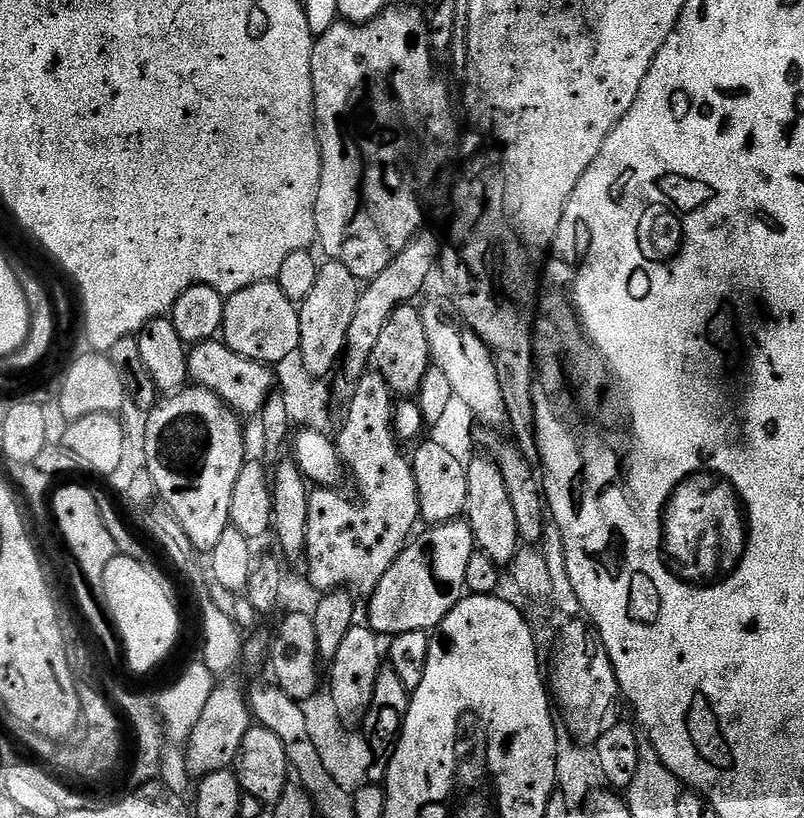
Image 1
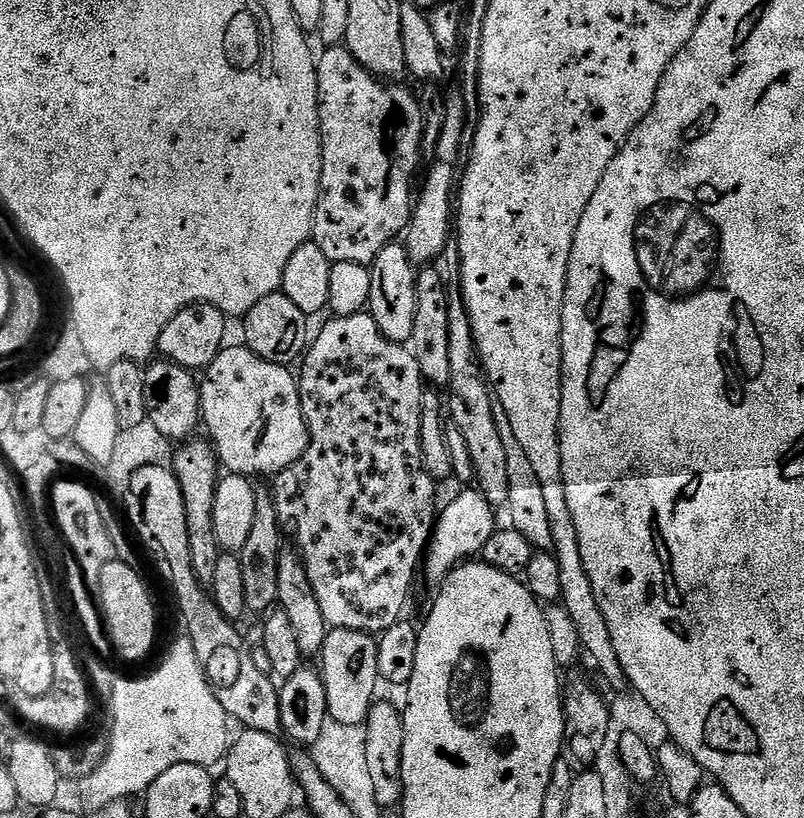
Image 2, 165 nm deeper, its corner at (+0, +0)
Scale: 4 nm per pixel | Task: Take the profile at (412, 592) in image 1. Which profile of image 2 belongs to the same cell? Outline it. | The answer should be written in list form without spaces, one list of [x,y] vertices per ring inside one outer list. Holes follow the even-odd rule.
[[[469,486],[465,492],[460,492],[448,505],[439,509],[436,523],[432,529],[432,539],[424,553],[422,561],[422,576],[433,586],[443,584],[444,579],[461,564],[479,557],[484,551],[490,534],[498,527],[496,521],[497,509],[475,487]]]

